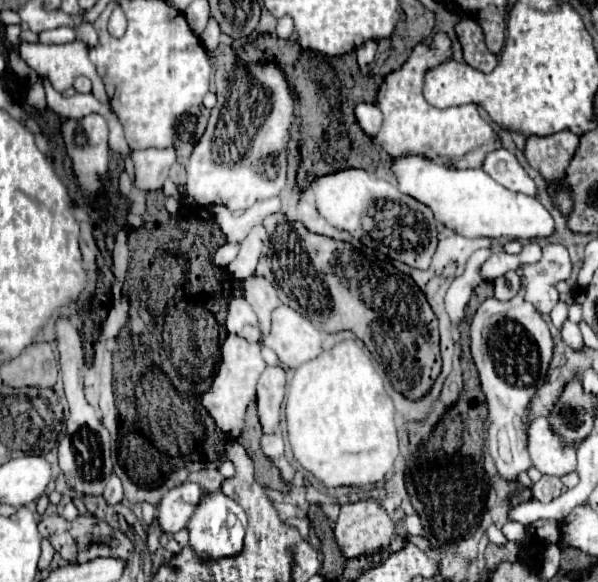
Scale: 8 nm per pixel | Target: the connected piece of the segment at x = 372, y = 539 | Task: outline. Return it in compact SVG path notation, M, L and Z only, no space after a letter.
M367 498L367 500L359 500L359 502L341 504L334 535L347 559L355 558L355 556L373 556L395 540L397 526L377 500Z

